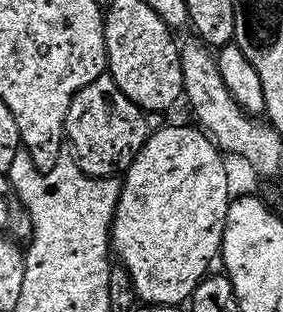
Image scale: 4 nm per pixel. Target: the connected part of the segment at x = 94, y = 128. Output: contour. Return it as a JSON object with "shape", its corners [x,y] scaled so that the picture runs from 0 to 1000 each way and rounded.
{"shape":[[[392,247],[336,256],[307,282],[293,282],[258,311],[258,330],[244,349],[244,369],[230,388],[230,423],[240,465],[258,465],[251,494],[269,506],[279,538],[325,571],[396,571],[452,548],[456,535],[484,510],[498,487],[498,471],[519,452],[512,429],[516,369],[488,340],[417,276]]]}

